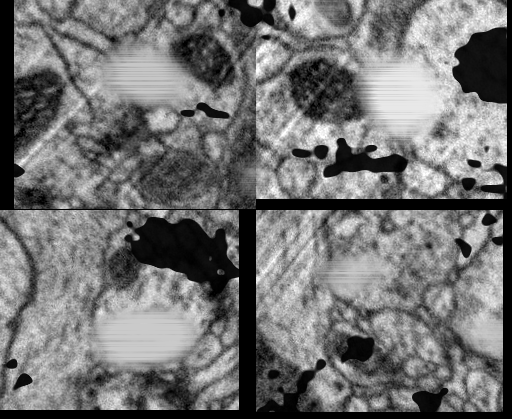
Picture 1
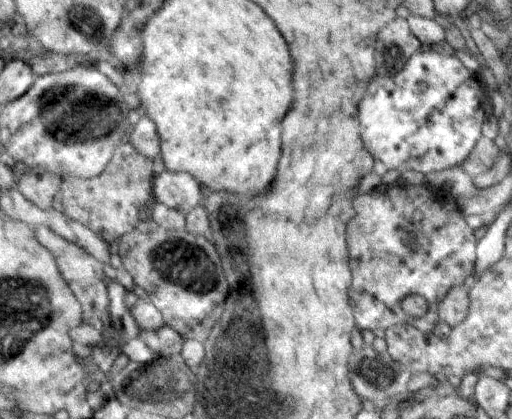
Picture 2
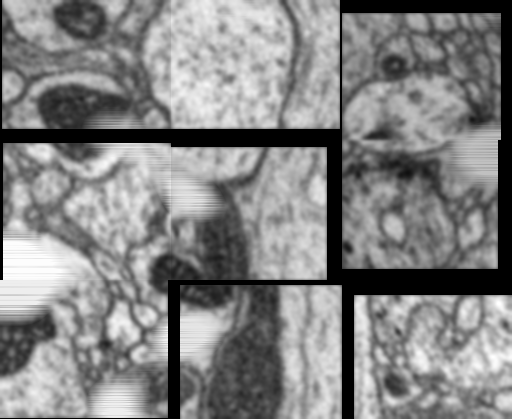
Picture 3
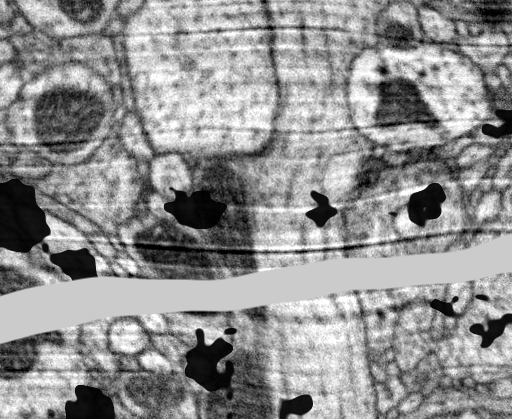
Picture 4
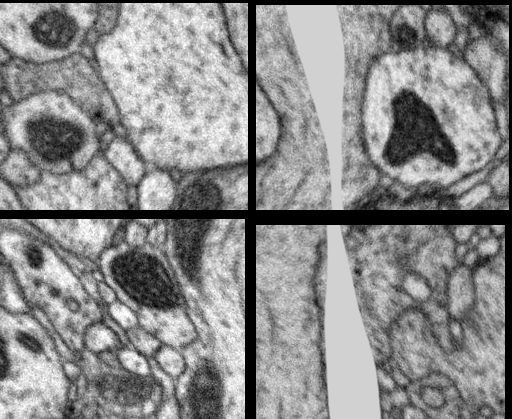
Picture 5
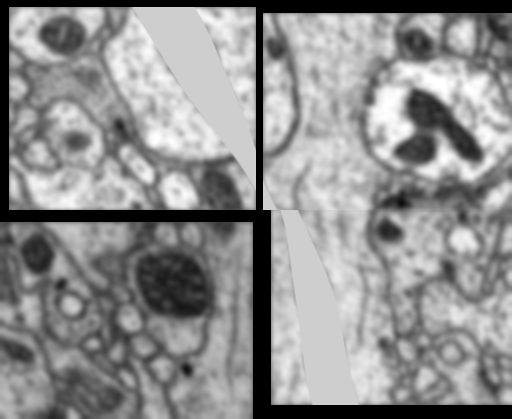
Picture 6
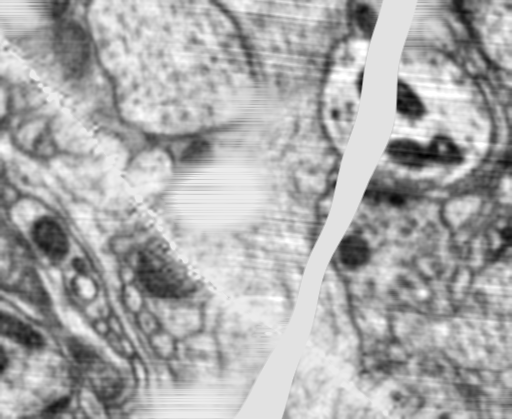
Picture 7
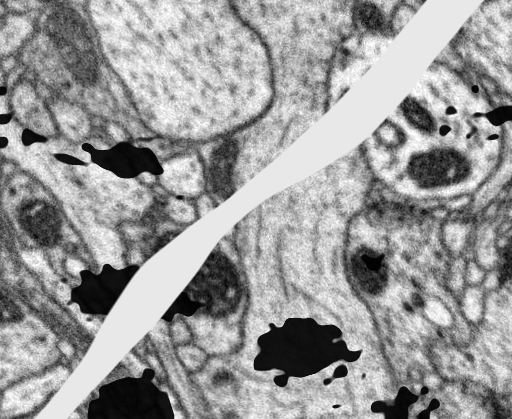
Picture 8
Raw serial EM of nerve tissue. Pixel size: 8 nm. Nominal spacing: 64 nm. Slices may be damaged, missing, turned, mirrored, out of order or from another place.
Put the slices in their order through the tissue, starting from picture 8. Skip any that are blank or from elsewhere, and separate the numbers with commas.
8, 7, 6, 5, 4, 3, 2, 1

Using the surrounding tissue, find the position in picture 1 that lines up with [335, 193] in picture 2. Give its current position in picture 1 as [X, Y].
[62, 385]

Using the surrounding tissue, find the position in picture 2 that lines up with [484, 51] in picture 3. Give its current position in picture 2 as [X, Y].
[487, 30]

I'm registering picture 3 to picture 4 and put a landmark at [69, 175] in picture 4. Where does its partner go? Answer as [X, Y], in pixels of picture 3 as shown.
[89, 186]

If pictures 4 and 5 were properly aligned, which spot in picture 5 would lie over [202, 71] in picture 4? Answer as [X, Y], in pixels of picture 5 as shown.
[186, 94]

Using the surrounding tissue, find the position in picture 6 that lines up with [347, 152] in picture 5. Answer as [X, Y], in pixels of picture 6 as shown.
[352, 154]

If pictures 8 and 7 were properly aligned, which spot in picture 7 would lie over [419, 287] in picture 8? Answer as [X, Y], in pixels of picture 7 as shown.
[405, 266]

